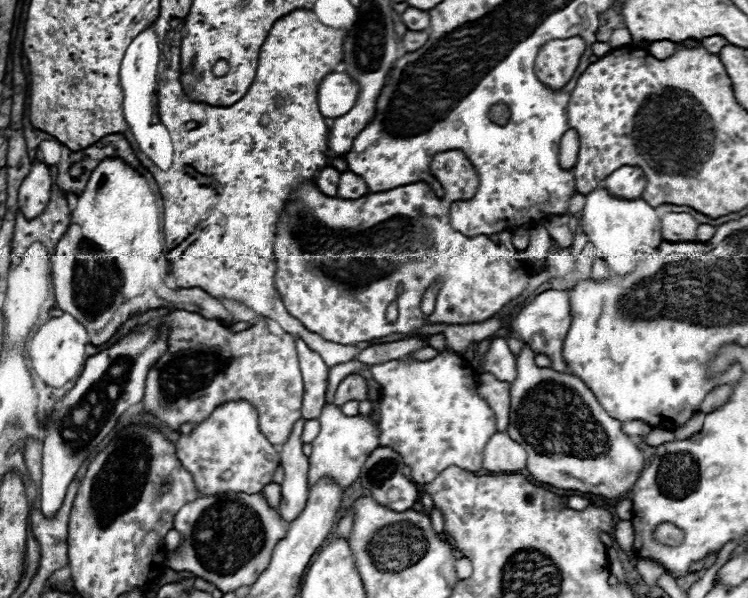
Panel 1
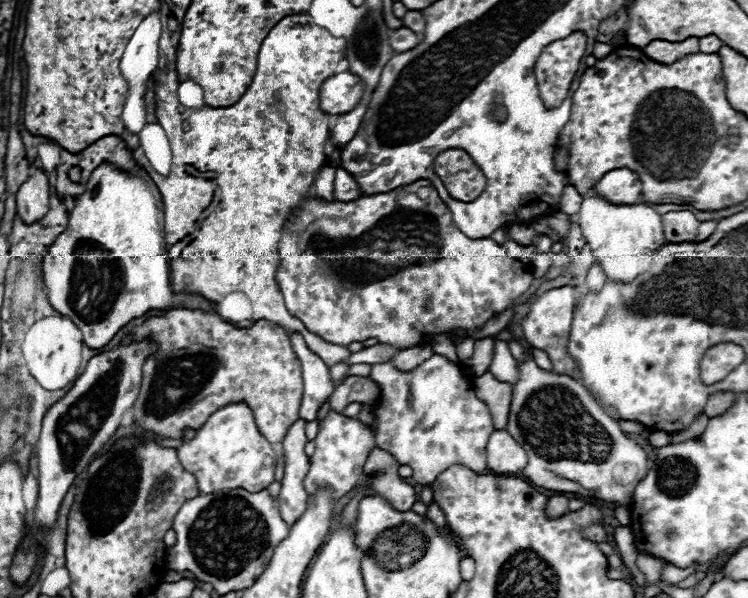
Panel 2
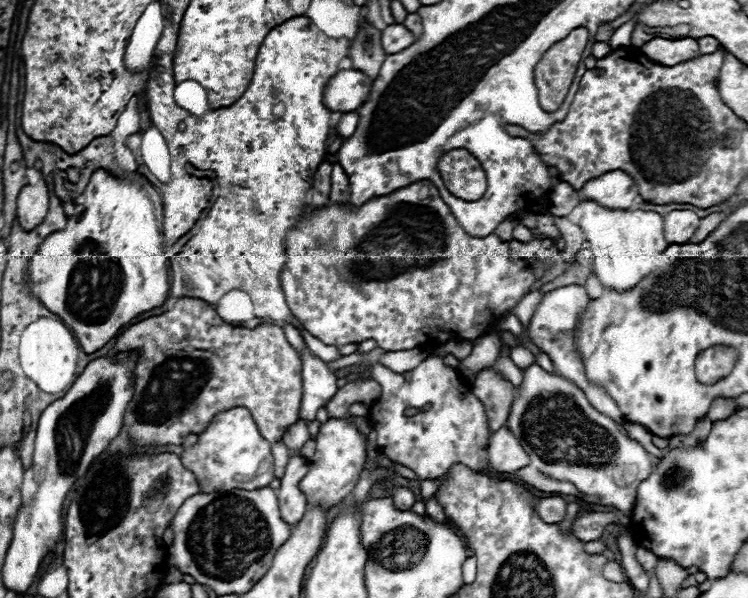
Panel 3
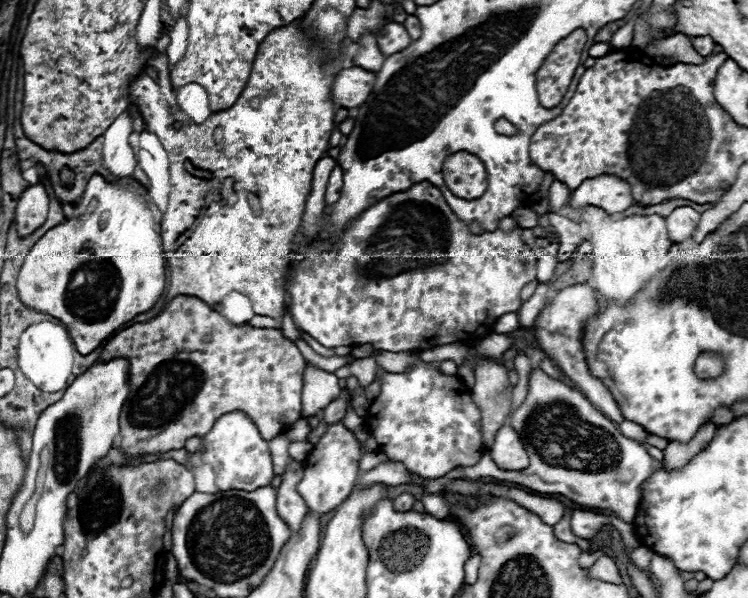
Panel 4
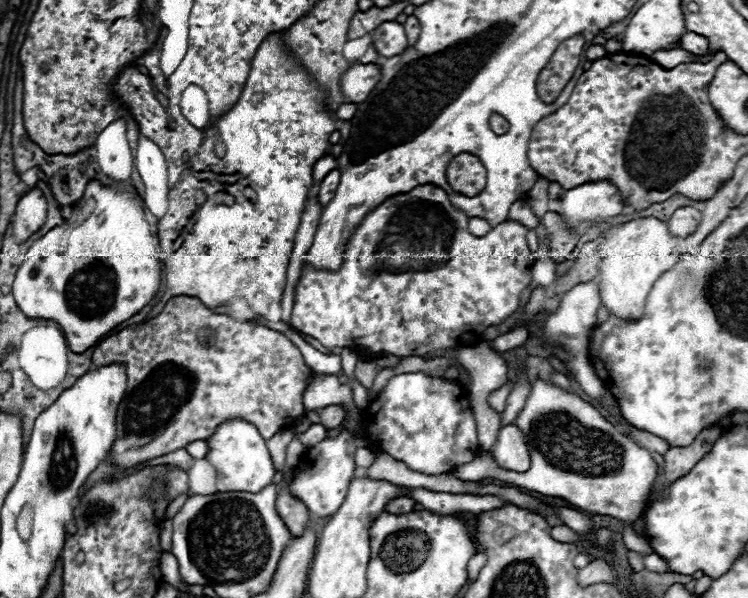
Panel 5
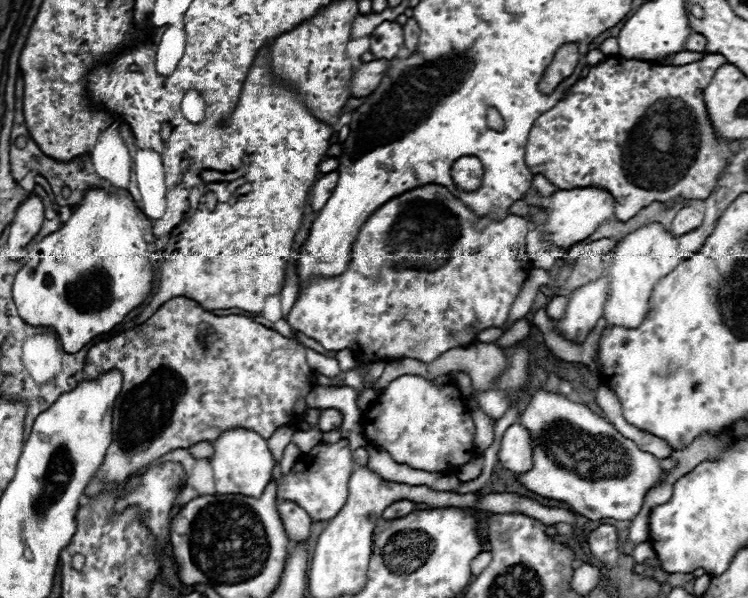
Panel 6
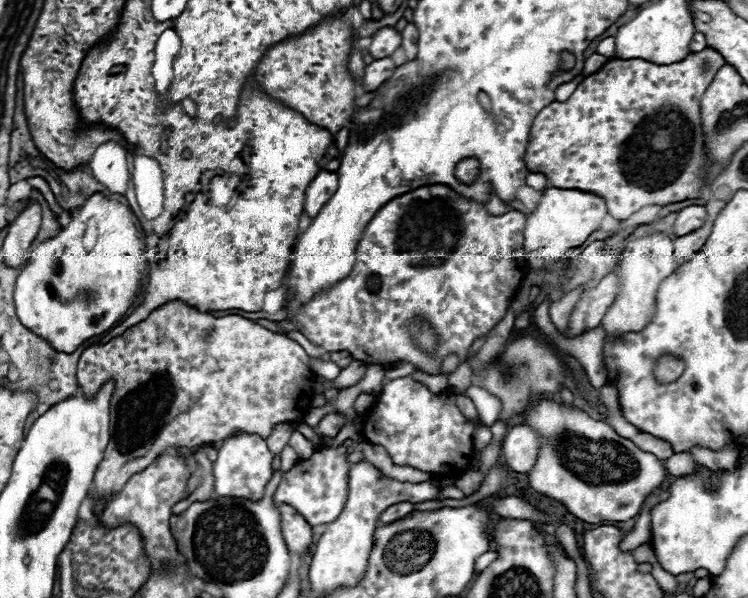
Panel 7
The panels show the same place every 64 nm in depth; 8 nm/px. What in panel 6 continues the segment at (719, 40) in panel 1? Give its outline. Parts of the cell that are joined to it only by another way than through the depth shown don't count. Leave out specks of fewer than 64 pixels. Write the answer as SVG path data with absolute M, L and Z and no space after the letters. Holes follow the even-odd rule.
M692 32L692 36L688 36L684 48L690 52L704 52L706 50L706 38L698 32Z

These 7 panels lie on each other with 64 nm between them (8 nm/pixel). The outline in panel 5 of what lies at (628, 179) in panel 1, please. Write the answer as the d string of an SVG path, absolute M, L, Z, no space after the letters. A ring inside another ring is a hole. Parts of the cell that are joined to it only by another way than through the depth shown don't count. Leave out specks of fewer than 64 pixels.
M608 180L588 182L578 188L566 190L558 202L562 206L560 216L572 228L580 228L582 224L592 224L598 218L616 216L624 208L622 194Z

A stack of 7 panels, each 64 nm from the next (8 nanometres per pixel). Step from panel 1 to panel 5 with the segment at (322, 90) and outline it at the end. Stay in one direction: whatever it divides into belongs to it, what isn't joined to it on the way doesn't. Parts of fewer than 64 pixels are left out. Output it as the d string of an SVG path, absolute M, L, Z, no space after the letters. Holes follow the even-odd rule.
M352 64L340 78L340 90L344 102L360 104L368 98L380 80L380 68L374 64Z

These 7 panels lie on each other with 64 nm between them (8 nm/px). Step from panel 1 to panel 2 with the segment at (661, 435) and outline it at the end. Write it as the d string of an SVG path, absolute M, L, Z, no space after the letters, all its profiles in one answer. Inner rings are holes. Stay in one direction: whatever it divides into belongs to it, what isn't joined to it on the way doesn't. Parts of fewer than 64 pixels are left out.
M650 432L648 442L650 442L654 448L662 448L662 446L666 446L666 444L672 442L672 434L668 434L668 432Z

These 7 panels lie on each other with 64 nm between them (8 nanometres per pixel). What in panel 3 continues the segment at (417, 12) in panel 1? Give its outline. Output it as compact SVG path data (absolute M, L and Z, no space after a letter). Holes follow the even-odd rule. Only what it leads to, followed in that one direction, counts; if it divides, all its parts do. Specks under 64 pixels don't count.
M416 12L408 14L408 16L406 16L406 20L404 20L402 24L404 24L404 26L406 26L406 28L416 36L416 38L422 34L422 20L420 20L420 16L418 16Z

